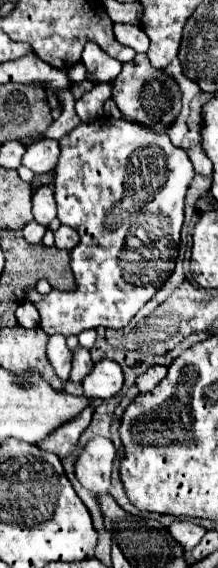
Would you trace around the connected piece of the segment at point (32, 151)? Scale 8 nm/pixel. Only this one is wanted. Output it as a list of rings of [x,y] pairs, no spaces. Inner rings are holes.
[[[41,139],[37,143],[31,143],[27,147],[27,153],[23,155],[23,165],[37,175],[51,173],[57,161],[59,161],[59,147],[55,139]]]

